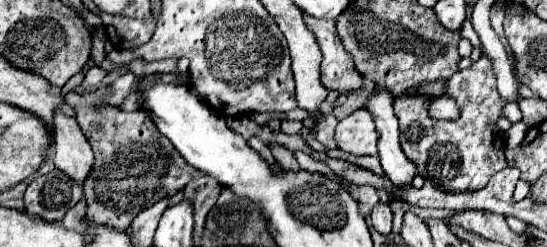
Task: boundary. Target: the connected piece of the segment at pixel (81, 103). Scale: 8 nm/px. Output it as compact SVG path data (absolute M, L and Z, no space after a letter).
M110 85L90 93L66 95L66 103L76 111L80 129L94 151L94 165L84 181L84 201L88 205L86 217L96 225L108 225L116 229L128 229L132 219L154 205L156 201L178 193L190 179L202 175L200 169L186 165L182 155L154 129L154 121L146 113L122 111L114 105L106 105L104 99L110 95Z

